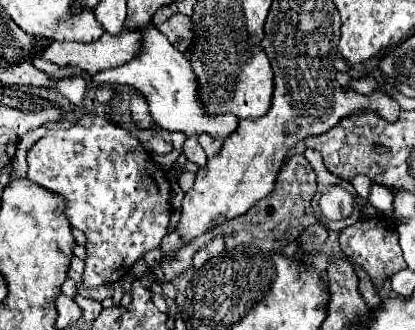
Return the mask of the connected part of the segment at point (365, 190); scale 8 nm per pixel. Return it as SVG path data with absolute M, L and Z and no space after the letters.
M358 175L352 181L352 186L356 190L356 194L360 196L360 198L368 198L368 194L370 194L370 186L372 186L372 182L368 182L366 180L366 176Z

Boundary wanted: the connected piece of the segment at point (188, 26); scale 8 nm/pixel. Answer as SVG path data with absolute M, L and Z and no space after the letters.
M172 14L164 24L156 26L168 42L178 48L182 54L188 54L194 46L194 32L192 32L192 18L184 14Z

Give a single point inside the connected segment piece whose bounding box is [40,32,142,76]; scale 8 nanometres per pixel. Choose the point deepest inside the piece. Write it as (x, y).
(110, 51)

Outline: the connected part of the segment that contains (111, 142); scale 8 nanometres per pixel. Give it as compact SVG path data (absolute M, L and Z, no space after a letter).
M88 114L80 118L70 130L50 130L40 138L28 152L28 178L38 186L60 194L66 202L66 218L72 226L78 226L86 234L86 268L82 274L82 284L86 288L96 288L102 284L118 282L144 252L154 250L166 236L170 222L170 184L150 154L140 146L132 132L114 126L112 122Z

